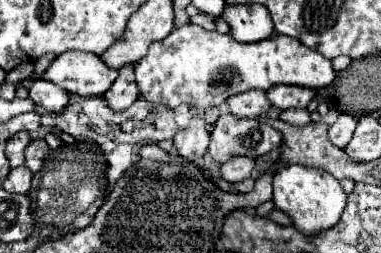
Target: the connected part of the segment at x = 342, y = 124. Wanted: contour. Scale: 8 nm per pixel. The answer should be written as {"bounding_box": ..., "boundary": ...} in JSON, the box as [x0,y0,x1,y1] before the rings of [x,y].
{"bounding_box":[329,114,357,148],"boundary":[[[339,114],[339,118],[335,120],[335,124],[329,128],[329,136],[331,136],[331,142],[339,148],[345,148],[351,138],[353,138],[353,132],[357,128],[357,118],[355,116],[349,116],[349,114]]]}

